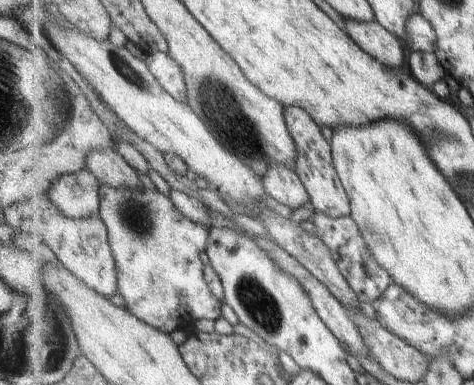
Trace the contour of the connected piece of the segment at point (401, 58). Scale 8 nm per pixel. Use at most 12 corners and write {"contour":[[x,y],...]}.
{"contour":[[345,20],[347,33],[382,64],[406,62],[404,42],[381,22]]}

